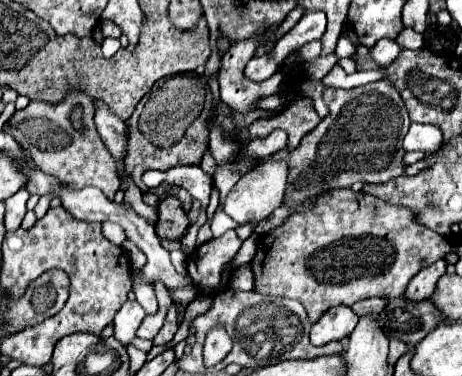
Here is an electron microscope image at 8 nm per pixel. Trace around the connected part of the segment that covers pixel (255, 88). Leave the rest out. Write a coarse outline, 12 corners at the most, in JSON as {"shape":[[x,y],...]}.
{"shape":[[240,40],[222,56],[220,100],[240,112],[286,90],[286,78],[252,82],[244,66],[264,40]]}

